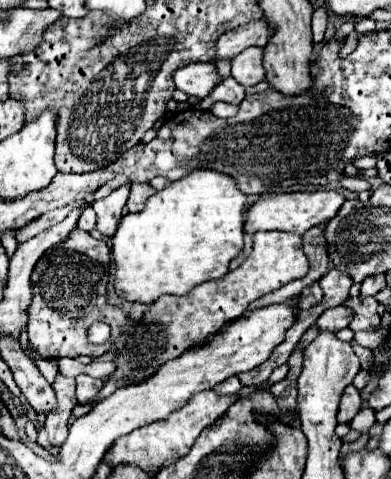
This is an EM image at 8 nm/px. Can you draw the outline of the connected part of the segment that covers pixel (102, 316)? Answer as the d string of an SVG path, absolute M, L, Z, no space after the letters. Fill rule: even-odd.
M74 229L70 233L70 239L50 247L50 251L46 251L46 255L42 255L42 259L36 263L36 267L32 271L34 297L28 307L28 343L34 349L34 353L38 353L42 359L62 359L62 357L74 359L80 355L88 355L92 359L98 359L110 351L110 345L118 337L122 337L128 327L132 327L132 319L128 317L128 313L122 307L112 305L108 301L108 277L110 277L110 249L108 249L108 245L104 241L94 239L90 233L86 233L82 229ZM94 321L104 321L112 327L112 337L108 343L92 345L86 339L86 331Z

